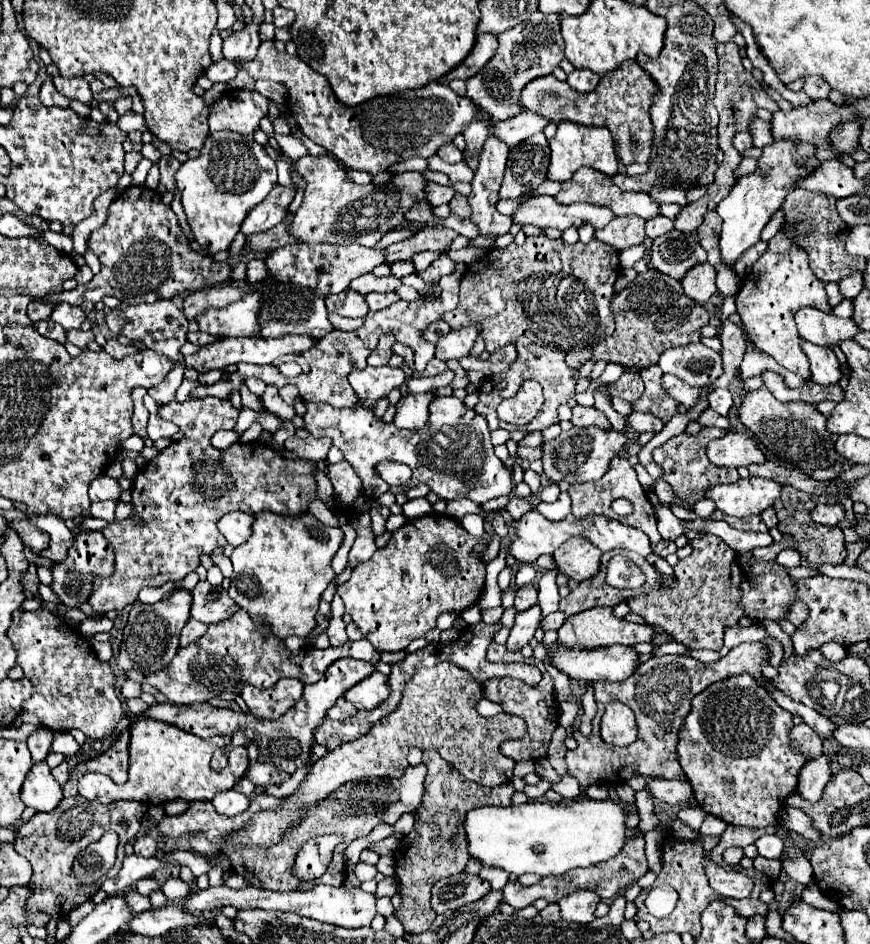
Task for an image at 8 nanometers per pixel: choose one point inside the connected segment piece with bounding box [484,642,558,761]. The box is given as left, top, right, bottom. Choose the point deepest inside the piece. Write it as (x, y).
(533, 704)

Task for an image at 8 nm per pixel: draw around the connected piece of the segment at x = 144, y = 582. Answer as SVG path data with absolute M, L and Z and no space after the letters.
M228 399L172 401L160 407L158 415L180 425L184 439L160 451L132 481L132 513L142 519L142 527L136 527L134 519L124 519L122 523L110 521L102 531L116 553L116 571L106 579L96 577L90 597L90 605L102 615L132 605L142 587L180 583L190 571L196 571L200 553L222 553L226 539L218 531L216 521L224 513L244 511L256 515L260 511L272 511L278 515L302 515L318 499L312 463L306 461L304 465L302 461L284 459L268 449L268 445L258 443L236 445L226 451L210 445L210 437L218 429L234 429L238 421L238 409Z

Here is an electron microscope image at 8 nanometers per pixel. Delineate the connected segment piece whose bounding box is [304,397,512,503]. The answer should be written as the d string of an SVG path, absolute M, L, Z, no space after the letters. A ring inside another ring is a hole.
M456 397L434 399L430 403L428 425L424 429L418 429L416 433L404 433L392 423L376 419L376 415L370 409L364 409L364 405L360 403L346 409L334 409L330 405L310 401L306 403L306 409L306 429L314 437L332 439L332 445L342 451L344 459L360 475L364 495L370 501L378 499L386 491L404 493L406 489L424 483L438 497L448 501L466 497L474 503L486 503L488 499L504 495L504 477L512 477L510 469L494 455L494 445L490 443L490 429L486 427L486 419L474 409L466 409L464 403ZM386 459L406 463L412 469L412 477L406 485L392 487L378 475L376 465Z

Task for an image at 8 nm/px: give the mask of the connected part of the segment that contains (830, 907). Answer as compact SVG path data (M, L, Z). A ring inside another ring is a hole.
M812 883L812 885L808 885L804 891L802 891L802 895L800 895L808 905L812 905L812 907L816 907L816 909L826 909L826 911L832 911L832 913L840 913L840 905L836 905L832 899L828 899L828 897L824 897L818 889L816 889L816 885Z

